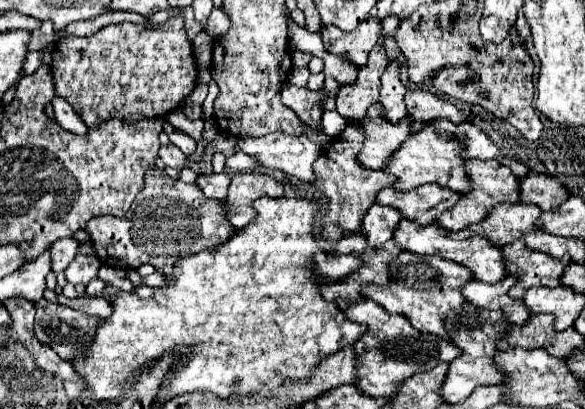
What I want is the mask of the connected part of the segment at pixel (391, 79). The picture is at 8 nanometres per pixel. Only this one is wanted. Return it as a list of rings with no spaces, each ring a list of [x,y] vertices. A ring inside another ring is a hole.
[[[393,59],[389,61],[385,75],[381,75],[381,103],[385,107],[385,117],[391,119],[391,123],[399,123],[407,117],[405,93],[407,87],[399,79],[399,61]]]

